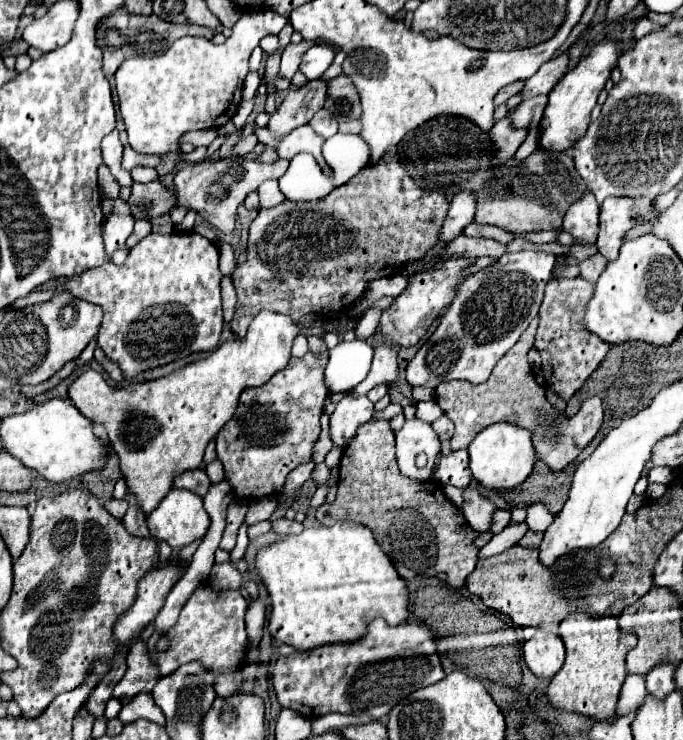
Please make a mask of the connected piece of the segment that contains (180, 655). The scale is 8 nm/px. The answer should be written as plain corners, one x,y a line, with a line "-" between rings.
207,582
201,584
183,606
177,624
165,634
171,646
165,652
153,656
161,676
171,674
173,670
191,660
199,660
203,662
205,668
215,668
215,672
233,672
239,666
243,666
247,650
247,632
243,620
245,610
247,600
241,596
239,590
227,590
223,594
215,594

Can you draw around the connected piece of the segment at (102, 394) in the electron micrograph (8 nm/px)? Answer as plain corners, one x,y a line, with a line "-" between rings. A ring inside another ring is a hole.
261,310
245,338
223,342
203,360
195,360
163,378
113,386
97,370
87,370
69,386
69,400
91,422
103,424
109,444
119,456
129,492
139,496
143,512
151,512
173,486
173,476
199,468
207,442
235,414
239,394
247,386
263,386
291,358
293,340
303,326
291,316

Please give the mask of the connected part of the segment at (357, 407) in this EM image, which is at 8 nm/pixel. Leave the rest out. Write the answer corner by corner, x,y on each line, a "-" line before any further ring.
345,394
339,402
335,412
331,414
331,438
337,448
345,448
357,428
369,422
373,416
373,402
367,396
351,396

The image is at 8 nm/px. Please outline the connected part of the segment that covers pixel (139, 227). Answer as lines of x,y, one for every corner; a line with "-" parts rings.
139,220
139,222
135,222
135,230
133,230
133,234
129,236
129,240
127,240
127,248
131,248
139,238
147,236
149,230
151,230
151,224
149,224
147,220

